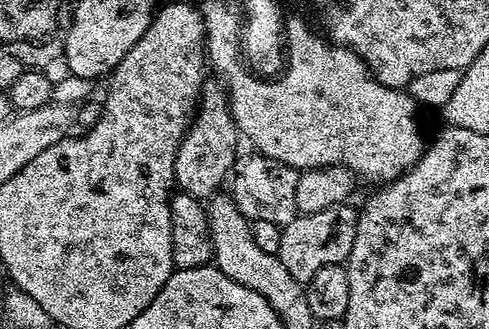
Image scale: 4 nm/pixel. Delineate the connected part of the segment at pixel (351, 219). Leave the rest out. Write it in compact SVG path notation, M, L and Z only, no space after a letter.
M345 202L330 206L326 210L318 210L318 214L306 214L305 216L298 214L289 224L281 227L282 243L278 245L278 256L282 266L286 266L286 270L290 270L290 275L300 284L308 285L314 278L314 274L324 266L343 265L347 261L350 250L354 246L358 223L357 209L352 209L350 205L351 203Z

